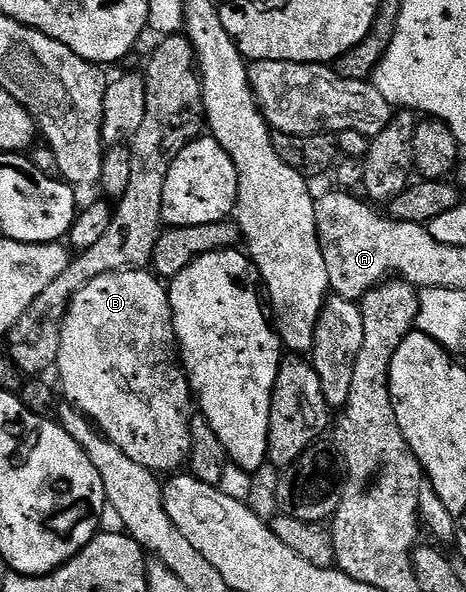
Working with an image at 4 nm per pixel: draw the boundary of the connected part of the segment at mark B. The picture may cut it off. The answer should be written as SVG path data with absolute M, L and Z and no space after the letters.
M152 271L108 272L91 282L87 282L87 286L83 286L83 290L79 290L73 295L73 300L69 303L69 309L63 322L61 341L59 342L59 358L55 365L55 372L61 375L62 385L60 384L60 387L63 389L64 399L78 412L88 416L98 429L103 430L104 435L112 444L119 446L119 450L123 450L123 454L127 454L127 458L131 458L133 462L139 462L139 466L147 466L158 474L173 474L180 469L177 467L184 460L186 463L192 457L191 413L195 408L195 400L191 395L189 377L185 374L179 355L179 345L175 334L175 326L173 325L173 311L169 305L169 290Z

